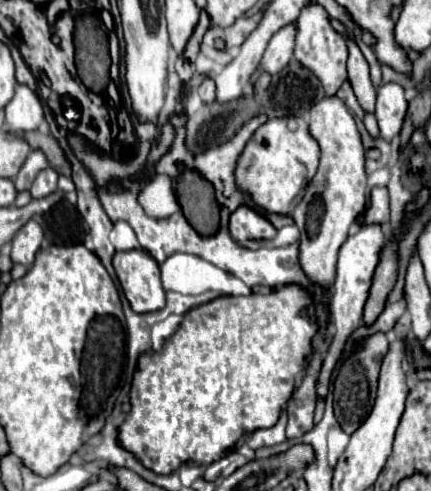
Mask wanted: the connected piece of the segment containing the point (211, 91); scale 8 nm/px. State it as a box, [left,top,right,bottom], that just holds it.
[196,74,216,104]

